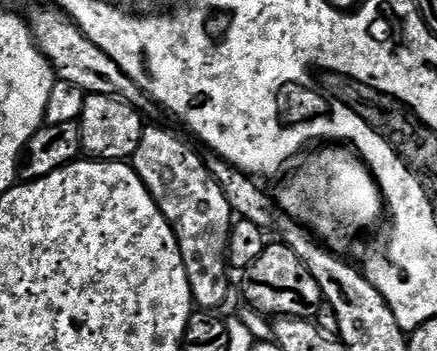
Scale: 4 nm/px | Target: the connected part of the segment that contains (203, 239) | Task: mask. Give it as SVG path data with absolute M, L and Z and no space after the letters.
M145 127L130 163L154 198L158 210L176 231L176 241L186 266L192 303L200 310L216 310L228 296L224 268L228 238L233 235L234 213L222 186L210 174L205 157L199 156L184 140L164 128Z

